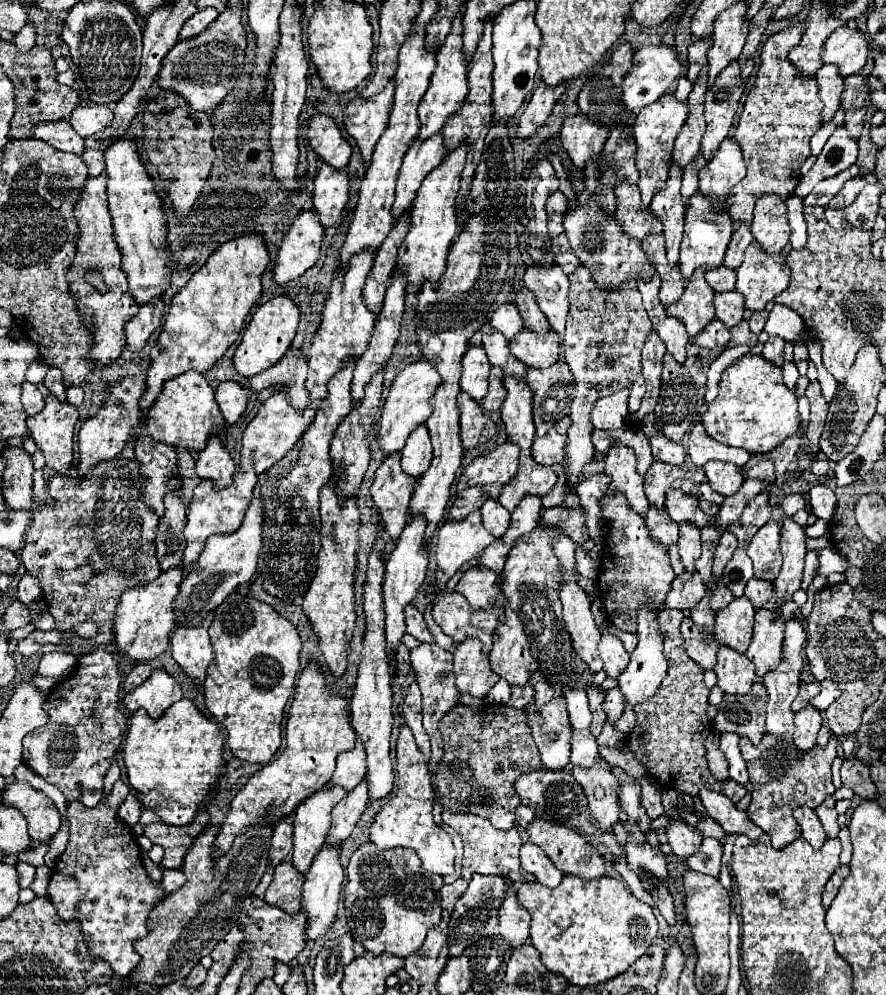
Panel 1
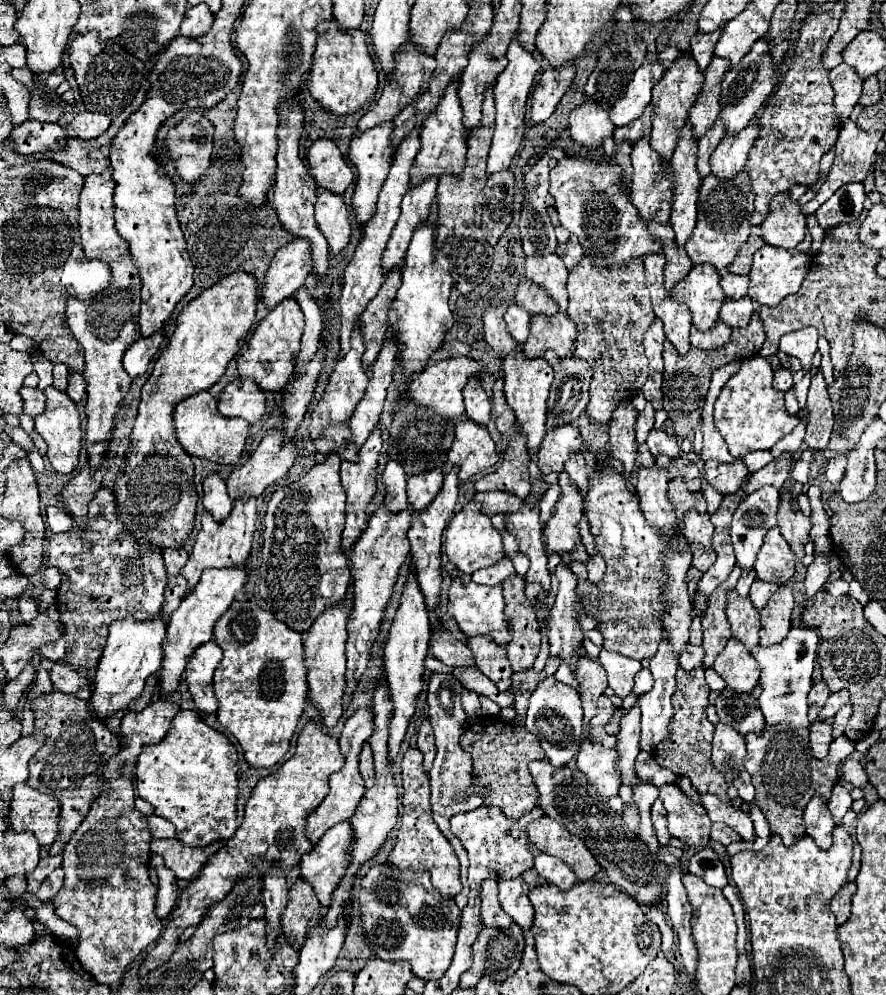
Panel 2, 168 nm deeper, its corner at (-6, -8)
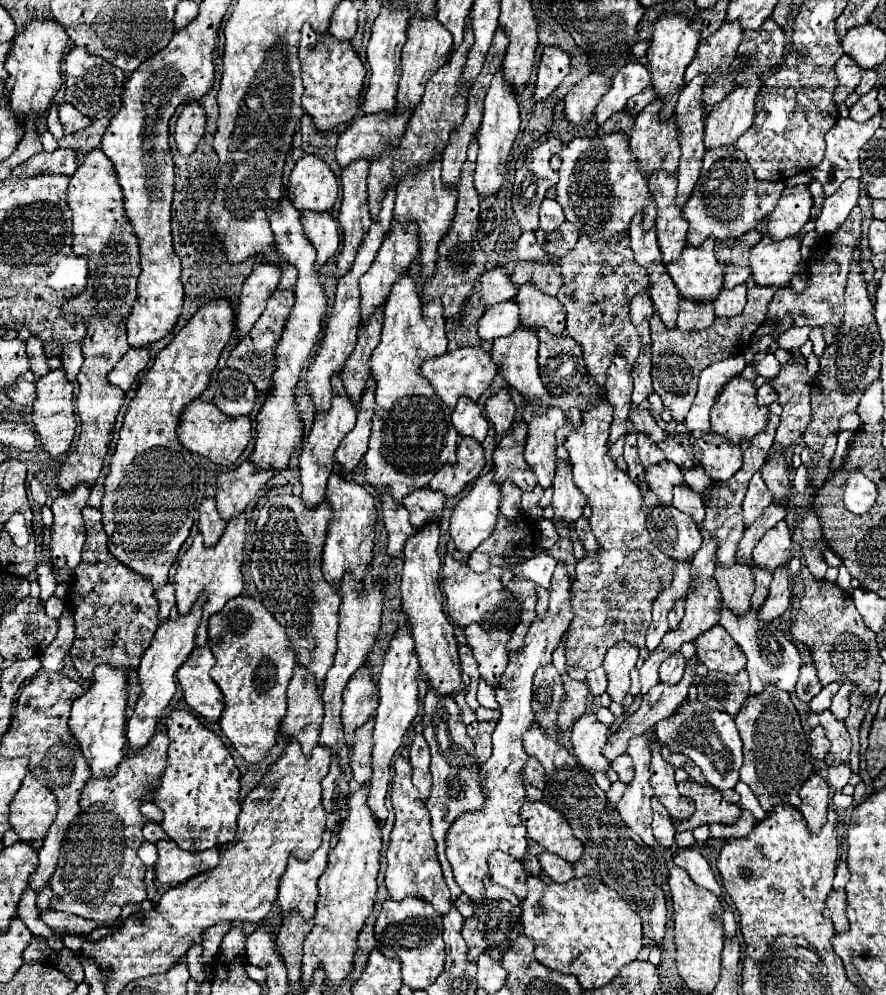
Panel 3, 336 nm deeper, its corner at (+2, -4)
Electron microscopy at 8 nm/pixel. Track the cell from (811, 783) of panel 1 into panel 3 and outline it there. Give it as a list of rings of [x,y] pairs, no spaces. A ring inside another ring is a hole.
[[[764,687],[760,695],[748,695],[742,711],[734,719],[744,743],[744,765],[740,769],[740,779],[754,791],[766,813],[780,803],[798,807],[798,789],[814,773],[814,767],[808,755],[808,739],[790,695],[778,687]]]

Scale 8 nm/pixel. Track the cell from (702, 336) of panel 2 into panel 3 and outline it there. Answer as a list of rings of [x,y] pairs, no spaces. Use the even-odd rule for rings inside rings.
[[[686,299],[680,301],[680,311],[678,311],[678,321],[676,327],[684,331],[696,331],[696,329],[706,329],[714,321],[714,307],[712,303],[704,303],[704,307],[696,307],[696,303],[688,303]]]

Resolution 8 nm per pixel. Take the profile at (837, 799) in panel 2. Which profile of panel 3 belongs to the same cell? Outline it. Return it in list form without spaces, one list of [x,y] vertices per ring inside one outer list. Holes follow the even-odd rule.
[[[842,763],[842,765],[836,765],[836,767],[828,767],[828,771],[826,771],[826,779],[828,779],[828,783],[834,789],[842,789],[844,785],[848,785],[850,777],[852,777],[850,763]]]

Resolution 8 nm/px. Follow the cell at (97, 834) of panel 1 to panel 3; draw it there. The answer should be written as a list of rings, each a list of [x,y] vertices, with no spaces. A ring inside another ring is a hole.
[[[158,727],[150,745],[146,745],[142,753],[132,755],[130,751],[126,751],[126,755],[112,779],[108,779],[108,781],[106,779],[90,779],[86,783],[82,797],[80,797],[80,813],[76,815],[76,819],[70,823],[70,827],[66,831],[58,867],[50,879],[50,889],[54,893],[54,897],[52,897],[54,911],[66,911],[66,913],[80,915],[84,919],[92,919],[98,923],[110,923],[120,917],[120,911],[126,903],[130,903],[130,901],[138,903],[138,901],[146,899],[146,885],[144,885],[146,865],[136,855],[138,847],[144,843],[142,829],[146,823],[144,815],[140,813],[140,803],[146,797],[146,793],[150,793],[158,787],[160,775],[164,775],[164,767],[166,767],[166,759],[168,759],[166,751],[168,751],[168,735],[166,735],[166,729]]]

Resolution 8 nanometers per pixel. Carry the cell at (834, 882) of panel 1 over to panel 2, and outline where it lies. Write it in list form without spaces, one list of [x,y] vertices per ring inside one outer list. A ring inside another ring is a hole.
[[[850,881],[850,883],[846,883],[846,885],[836,893],[836,897],[832,897],[830,909],[832,909],[832,913],[836,915],[838,925],[844,923],[844,921],[850,917],[850,899],[852,899],[854,893],[856,893],[856,883]]]

